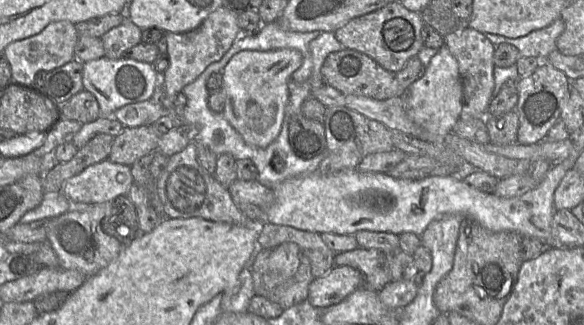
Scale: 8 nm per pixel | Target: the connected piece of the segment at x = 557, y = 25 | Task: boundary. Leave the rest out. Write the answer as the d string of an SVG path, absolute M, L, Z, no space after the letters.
M557 19L543 29L535 30L524 37L516 39L489 33L484 35L494 46L503 43L510 44L518 49L521 57L533 57L541 60L541 64L549 64L546 58L551 52L557 50L556 41L564 29L564 21Z

